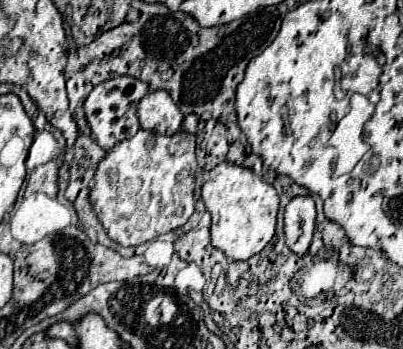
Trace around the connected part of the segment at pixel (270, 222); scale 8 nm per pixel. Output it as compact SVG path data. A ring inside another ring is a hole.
M232 163L216 165L202 185L202 201L212 215L212 245L220 249L230 261L246 261L252 255L258 255L274 237L278 193L252 169Z

